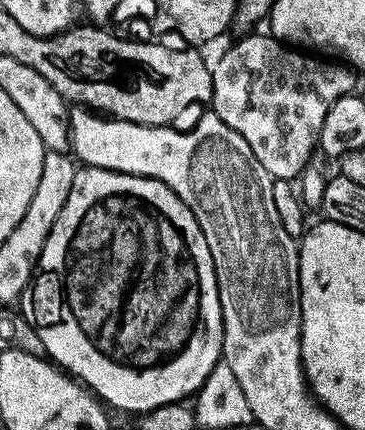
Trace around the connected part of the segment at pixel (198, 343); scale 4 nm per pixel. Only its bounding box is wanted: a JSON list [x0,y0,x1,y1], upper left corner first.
[27,167,225,414]

